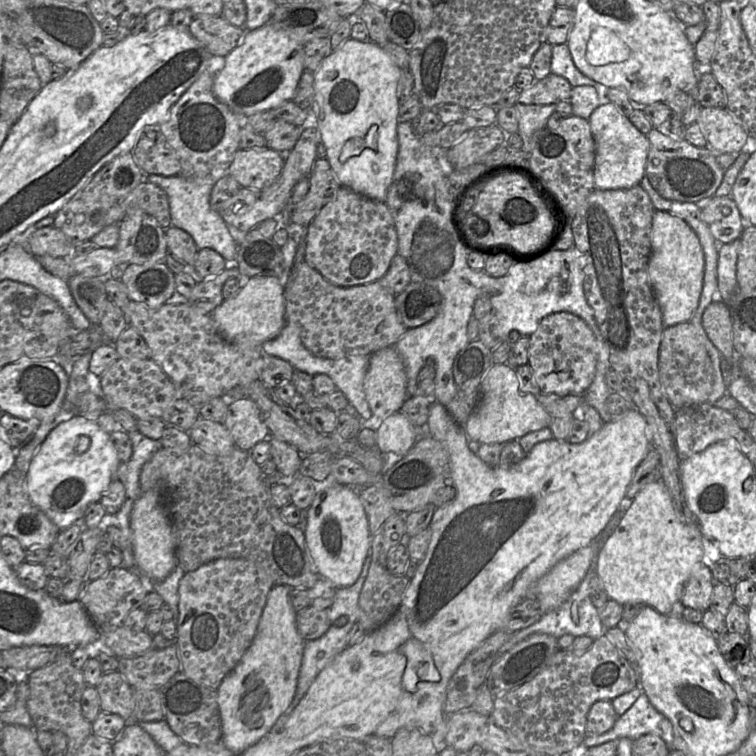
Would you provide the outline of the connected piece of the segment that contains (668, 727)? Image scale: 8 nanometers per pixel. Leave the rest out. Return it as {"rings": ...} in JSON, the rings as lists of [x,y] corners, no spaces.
{"rings":[[[636,687],[611,702],[618,715],[614,726],[602,735],[586,735],[582,745],[591,748],[623,737],[635,740],[644,734],[654,734],[664,740],[669,750],[672,748],[672,723],[651,704],[641,687]]]}

